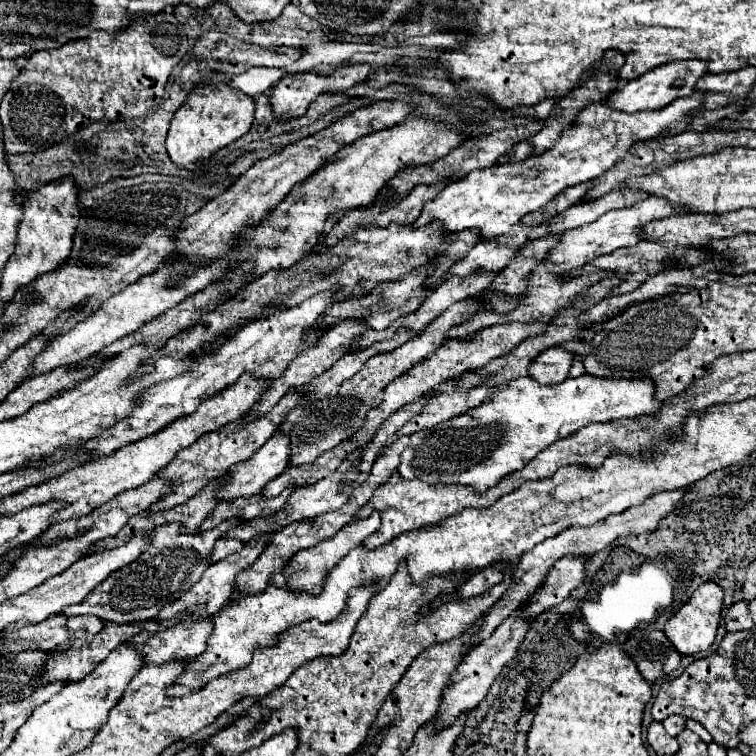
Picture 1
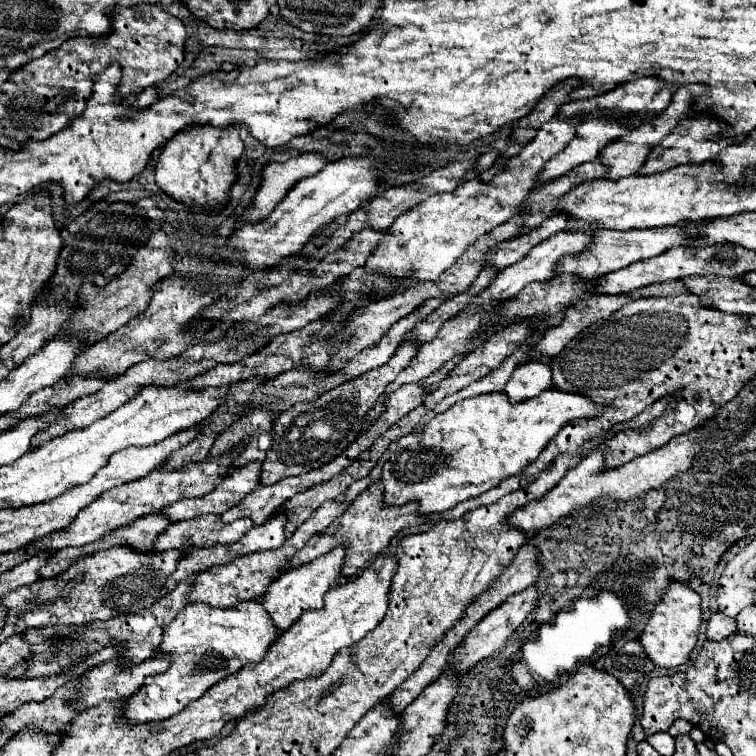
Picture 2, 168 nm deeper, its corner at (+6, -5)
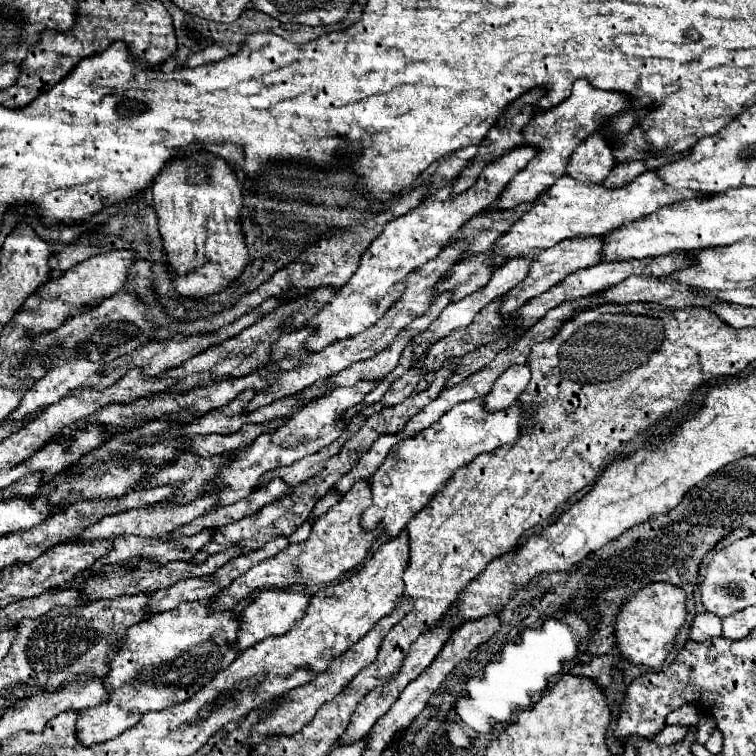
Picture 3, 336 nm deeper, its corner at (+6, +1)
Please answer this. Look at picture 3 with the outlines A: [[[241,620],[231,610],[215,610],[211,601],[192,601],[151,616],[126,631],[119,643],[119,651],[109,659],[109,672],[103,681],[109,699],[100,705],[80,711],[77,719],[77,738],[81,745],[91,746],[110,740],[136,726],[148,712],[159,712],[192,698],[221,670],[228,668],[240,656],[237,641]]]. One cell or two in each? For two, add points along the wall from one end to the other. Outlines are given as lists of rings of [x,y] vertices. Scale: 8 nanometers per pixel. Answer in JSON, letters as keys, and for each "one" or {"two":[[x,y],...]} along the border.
{"A":"one"}

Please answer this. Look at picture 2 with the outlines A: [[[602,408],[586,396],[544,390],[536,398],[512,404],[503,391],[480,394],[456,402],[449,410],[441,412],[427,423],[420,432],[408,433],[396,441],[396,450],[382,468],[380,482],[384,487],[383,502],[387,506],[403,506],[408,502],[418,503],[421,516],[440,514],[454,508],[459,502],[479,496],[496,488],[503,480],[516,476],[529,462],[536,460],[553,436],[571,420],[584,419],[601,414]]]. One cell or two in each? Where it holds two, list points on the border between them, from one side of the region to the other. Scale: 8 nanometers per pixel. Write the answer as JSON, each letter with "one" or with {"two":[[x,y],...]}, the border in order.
{"A":"one"}

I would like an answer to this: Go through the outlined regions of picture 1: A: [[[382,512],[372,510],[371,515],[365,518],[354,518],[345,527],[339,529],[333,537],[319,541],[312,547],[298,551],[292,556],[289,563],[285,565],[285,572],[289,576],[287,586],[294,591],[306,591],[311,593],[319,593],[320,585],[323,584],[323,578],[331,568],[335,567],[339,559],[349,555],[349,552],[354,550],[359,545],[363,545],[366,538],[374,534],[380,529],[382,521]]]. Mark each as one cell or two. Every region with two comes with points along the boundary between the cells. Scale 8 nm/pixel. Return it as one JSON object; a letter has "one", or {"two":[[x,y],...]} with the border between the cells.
{"A":"one"}

